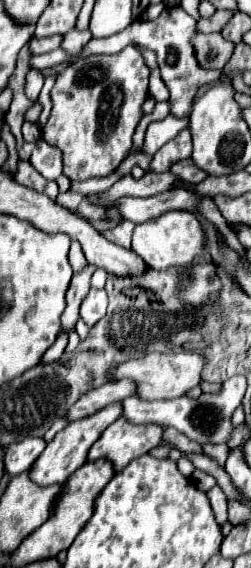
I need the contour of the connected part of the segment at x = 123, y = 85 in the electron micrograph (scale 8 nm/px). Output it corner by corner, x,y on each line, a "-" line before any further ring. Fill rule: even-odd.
127,46
117,54
87,56
67,66
59,74
51,90
53,110
51,110
47,126
43,128
43,136
49,144
61,148
63,162
65,162
65,174
69,178
85,180
91,176
107,176
123,162
123,158
127,156
131,148
133,130
139,118
143,116
141,104
147,96
147,82
149,82
149,66
145,64
141,52
135,46

